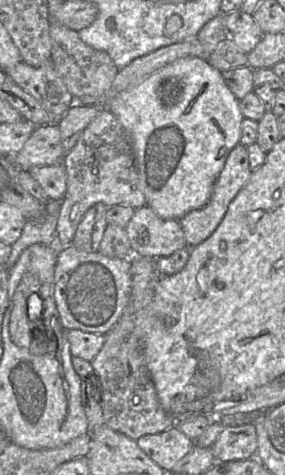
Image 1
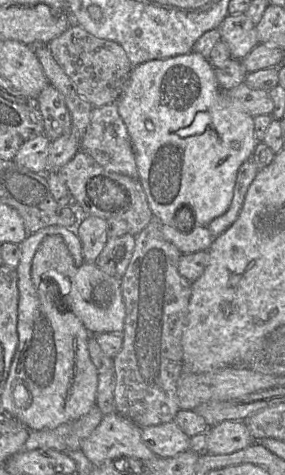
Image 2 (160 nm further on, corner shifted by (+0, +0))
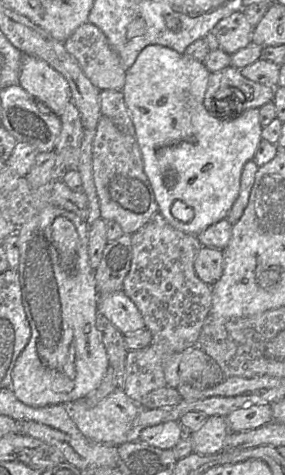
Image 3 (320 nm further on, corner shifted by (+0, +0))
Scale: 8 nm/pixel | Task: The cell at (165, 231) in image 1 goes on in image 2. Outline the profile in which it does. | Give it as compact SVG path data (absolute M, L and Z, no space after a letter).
M160 225L162 236L173 243L182 254L207 251L214 238L206 226L194 226L189 232L182 232L169 225Z

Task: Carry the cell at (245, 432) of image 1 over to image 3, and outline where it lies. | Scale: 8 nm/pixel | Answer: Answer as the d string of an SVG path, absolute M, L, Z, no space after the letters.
M209 416L204 424L190 434L194 453L213 455L224 449L227 437L232 433L224 416Z

